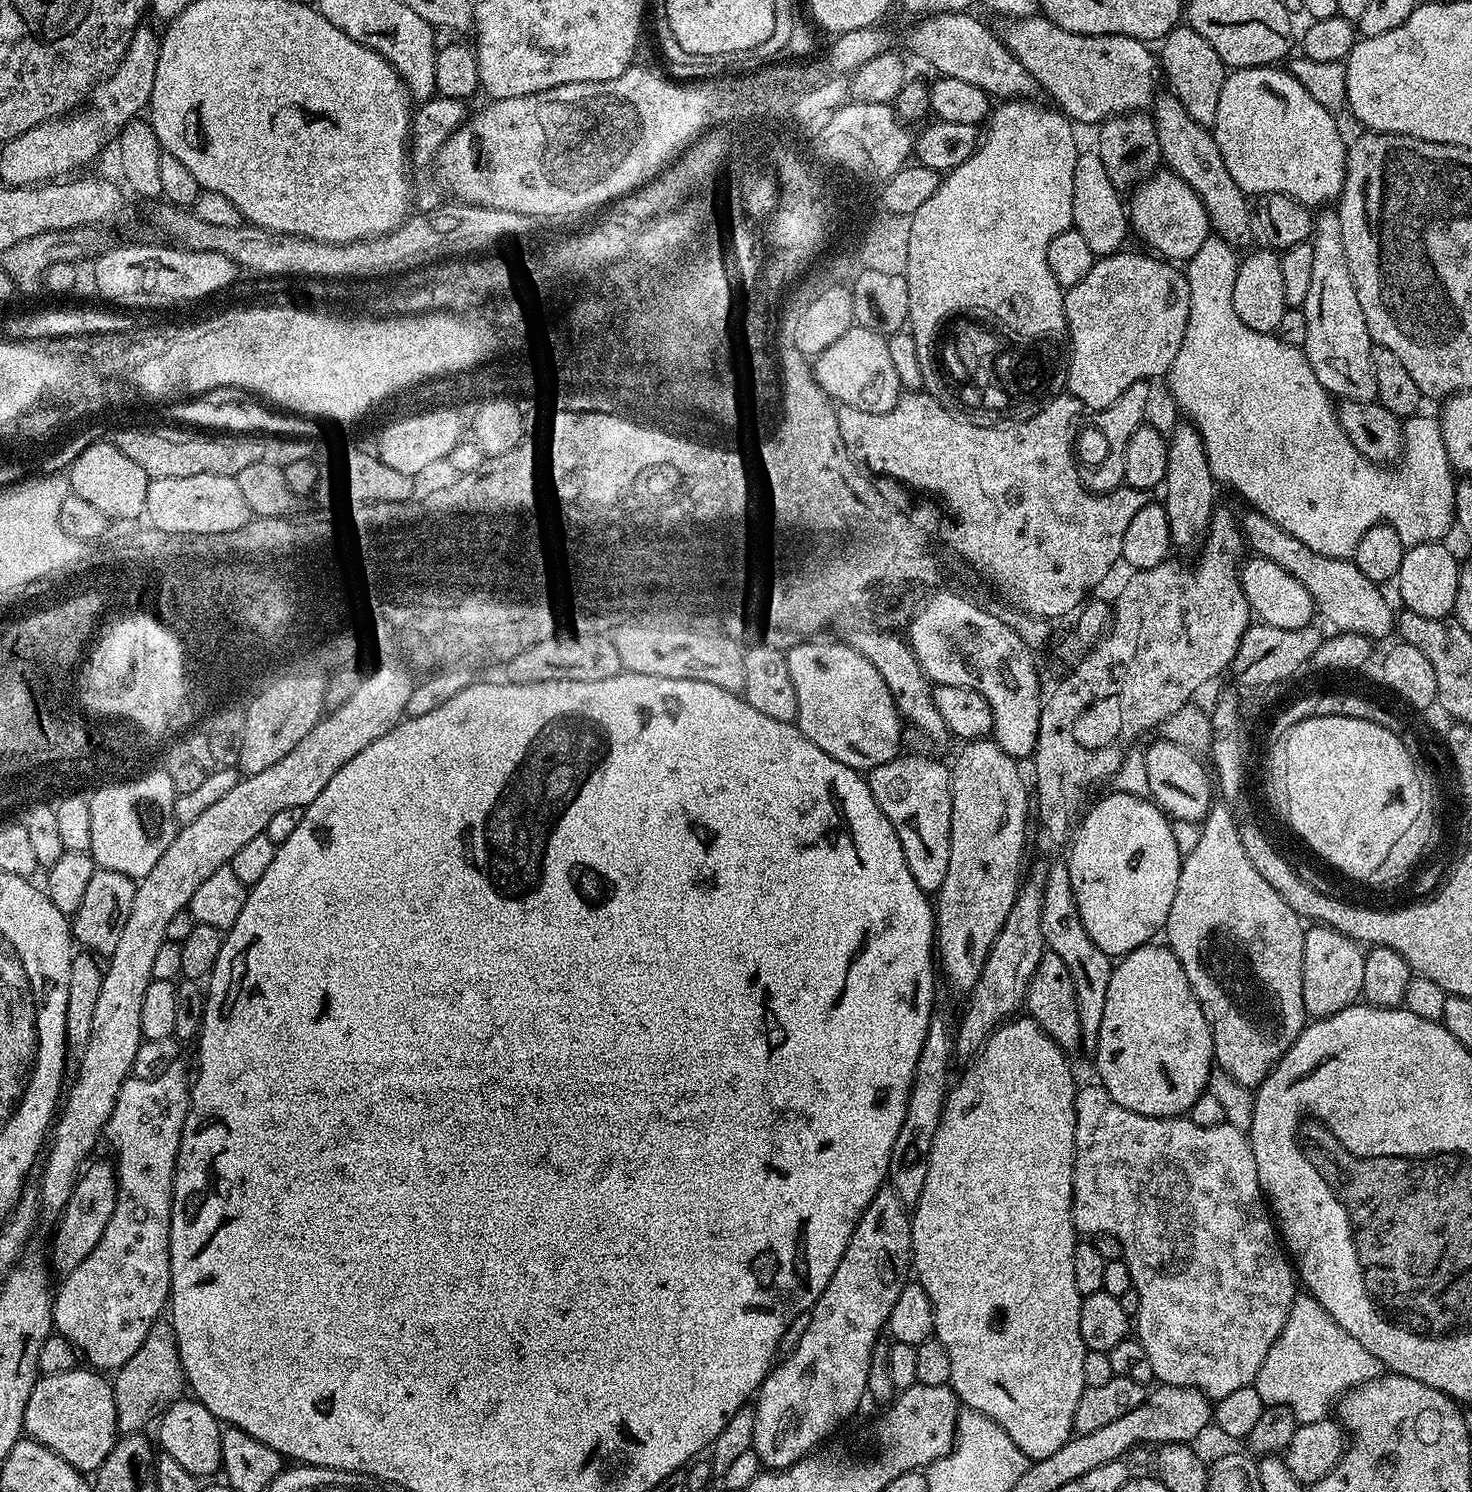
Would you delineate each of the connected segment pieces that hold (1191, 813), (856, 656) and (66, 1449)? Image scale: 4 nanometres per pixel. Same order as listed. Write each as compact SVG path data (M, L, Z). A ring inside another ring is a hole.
M1157 738L1149 748L1145 747L1143 754L1148 796L1160 811L1181 823L1203 821L1214 801L1214 786L1211 775L1208 776L1205 768L1196 760L1197 755L1191 749L1163 738Z
M805 642L786 652L788 669L796 694L797 728L818 750L826 750L830 758L857 770L871 770L895 760L900 748L900 724L902 717L896 708L896 700L886 686L882 674L860 653L859 647L848 644L811 644Z
M77 1366L62 1374L41 1375L37 1379L34 1390L30 1390L30 1402L26 1402L24 1432L42 1446L54 1450L54 1454L66 1458L66 1462L70 1462L70 1466L74 1466L79 1472L92 1474L102 1466L116 1444L118 1429L111 1383L107 1379L104 1381L99 1371L83 1367Z

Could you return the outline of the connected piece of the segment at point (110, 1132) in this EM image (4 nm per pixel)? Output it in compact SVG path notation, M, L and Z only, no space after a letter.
M177 1062L174 1066L170 1066L170 1070L166 1070L166 1074L162 1074L158 1078L150 1078L149 1080L138 1080L129 1078L125 1080L122 1090L118 1090L118 1098L114 1102L114 1110L108 1119L106 1129L106 1140L112 1143L112 1148L116 1151L116 1160L114 1159L114 1167L116 1170L116 1181L120 1189L118 1190L118 1202L114 1206L114 1214L110 1218L109 1224L106 1226L106 1234L102 1234L102 1238L98 1242L98 1246L94 1246L94 1250L90 1250L88 1257L78 1265L78 1267L67 1273L63 1277L64 1288L56 1288L54 1299L52 1301L52 1323L55 1331L63 1336L69 1344L76 1347L77 1353L82 1354L89 1360L87 1363L93 1369L105 1370L104 1368L112 1368L118 1370L126 1362L130 1362L130 1358L134 1358L134 1354L138 1350L138 1346L142 1346L142 1342L146 1338L146 1334L152 1329L153 1324L161 1319L163 1310L170 1300L170 1289L172 1287L172 1275L170 1274L170 1222L172 1221L172 1177L176 1175L176 1155L180 1149L180 1139L182 1138L182 1130L186 1122L186 1114L188 1113L188 1102L190 1099L190 1072L183 1068L183 1063Z

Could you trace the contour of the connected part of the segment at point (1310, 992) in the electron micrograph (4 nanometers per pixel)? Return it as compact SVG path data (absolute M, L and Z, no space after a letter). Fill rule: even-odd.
M1312 926L1305 931L1304 949L1302 950L1302 1002L1304 1011L1309 1017L1333 1016L1338 1010L1346 1010L1350 1005L1361 999L1362 970L1364 969L1365 953L1357 941L1344 936L1336 928L1327 926Z

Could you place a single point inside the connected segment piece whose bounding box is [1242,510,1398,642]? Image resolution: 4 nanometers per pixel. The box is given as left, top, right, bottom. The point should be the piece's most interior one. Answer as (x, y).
(1353, 603)

